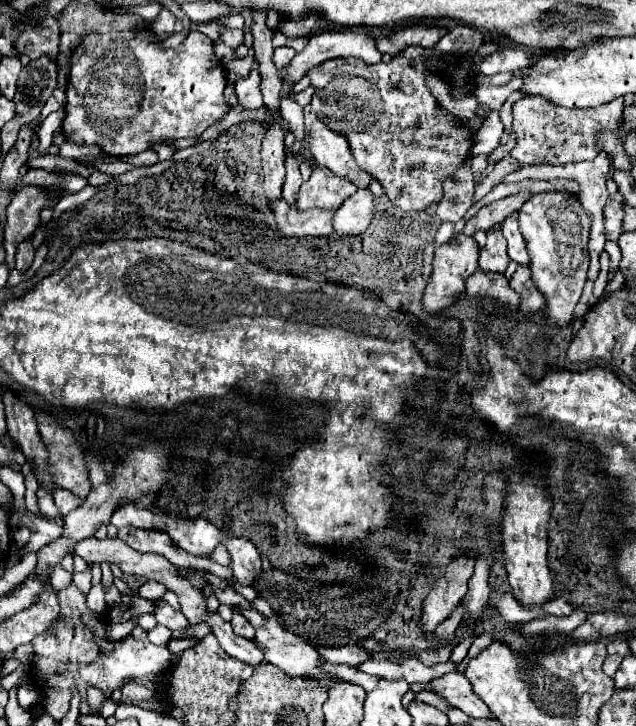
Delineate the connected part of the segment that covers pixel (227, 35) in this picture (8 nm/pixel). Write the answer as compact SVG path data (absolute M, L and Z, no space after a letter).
M222 29L220 39L228 45L228 47L240 47L244 43L244 31L242 29Z

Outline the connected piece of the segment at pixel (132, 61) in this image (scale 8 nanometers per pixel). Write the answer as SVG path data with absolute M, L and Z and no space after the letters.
M124 31L110 35L86 35L72 53L70 79L66 89L66 117L62 131L68 143L98 145L102 153L136 155L166 139L200 135L206 127L228 113L224 101L224 67L214 53L212 39L200 31L188 33L176 49L162 49L152 31Z

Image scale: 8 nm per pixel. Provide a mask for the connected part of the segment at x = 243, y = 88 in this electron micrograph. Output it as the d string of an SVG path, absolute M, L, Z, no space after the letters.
M258 65L252 67L250 75L244 79L236 81L236 95L238 95L238 105L242 105L244 109L250 111L258 111L262 109L262 95L260 95L260 71Z

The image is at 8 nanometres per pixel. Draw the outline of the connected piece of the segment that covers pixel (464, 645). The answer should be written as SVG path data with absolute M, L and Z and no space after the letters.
M468 638L460 642L452 651L450 656L450 661L458 664L460 663L467 655L468 649L470 648L474 638Z

